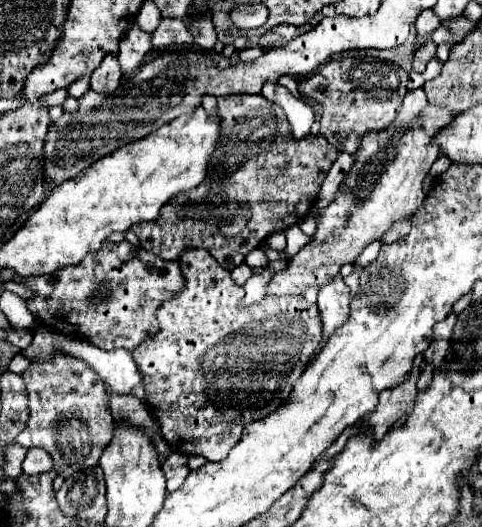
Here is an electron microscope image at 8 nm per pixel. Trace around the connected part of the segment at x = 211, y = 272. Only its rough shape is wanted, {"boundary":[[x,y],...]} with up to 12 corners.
{"boundary":[[205,249],[135,349],[169,447],[221,461],[315,355],[297,297],[239,309]]}

